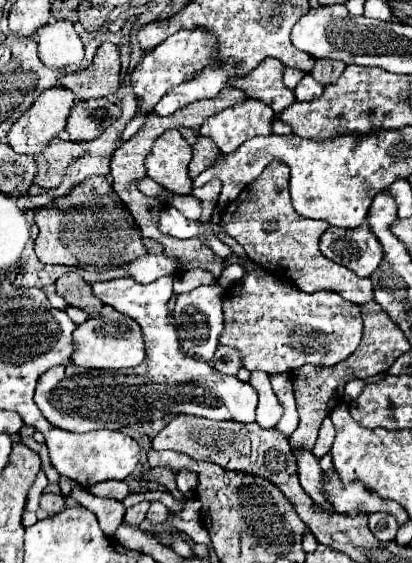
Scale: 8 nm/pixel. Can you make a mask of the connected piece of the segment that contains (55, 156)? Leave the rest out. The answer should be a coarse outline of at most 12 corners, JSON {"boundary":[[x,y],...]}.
{"boundary":[[50,141],[34,155],[34,185],[58,187],[66,167],[82,147],[74,141]]}

